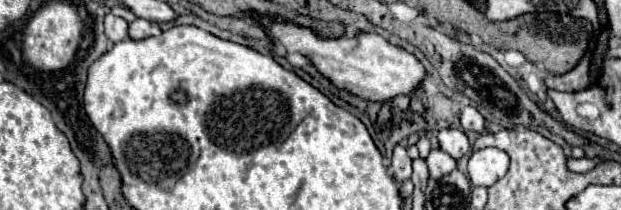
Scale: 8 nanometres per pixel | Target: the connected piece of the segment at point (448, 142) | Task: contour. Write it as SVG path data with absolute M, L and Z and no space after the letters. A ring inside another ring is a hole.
M445 128L437 134L437 138L439 138L439 148L445 150L447 154L451 154L455 160L459 160L463 154L467 154L471 150L471 142L463 130Z

